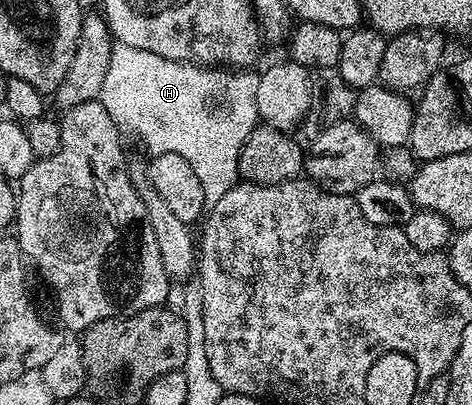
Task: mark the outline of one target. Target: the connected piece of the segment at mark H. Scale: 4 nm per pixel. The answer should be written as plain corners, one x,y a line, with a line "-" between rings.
121,43
111,44
110,58
108,59
107,74
104,75
104,82
101,88
99,101
108,115
112,115
112,123
118,125
123,134
138,137
138,141
147,149
150,157
156,155
180,155
180,159
188,159
192,166
192,171
196,171
200,183
205,185
207,190
213,191
218,197
228,195
232,187
239,184
238,160
242,154
244,143
248,139
250,132
254,130
255,125
259,124
258,108
256,107
256,87
258,86
258,73
254,71
231,71
226,67
207,67
204,65
193,65
187,61
177,61
176,59
164,59
164,55
152,55
152,51
140,51
140,47
128,47

